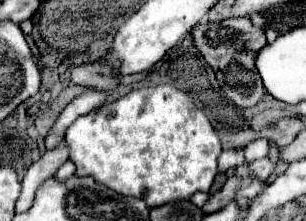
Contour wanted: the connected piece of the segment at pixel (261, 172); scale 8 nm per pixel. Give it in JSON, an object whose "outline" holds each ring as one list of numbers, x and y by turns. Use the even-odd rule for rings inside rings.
{"outline":[[263,157,263,159,257,159,257,161,251,161,247,167,249,167,249,173,253,179,259,179,259,181,269,181,273,179,275,171,277,171,277,163,273,163,269,157]]}

